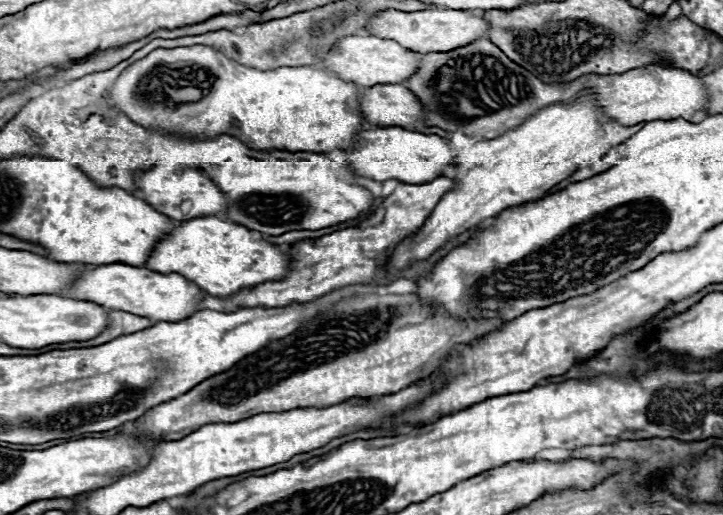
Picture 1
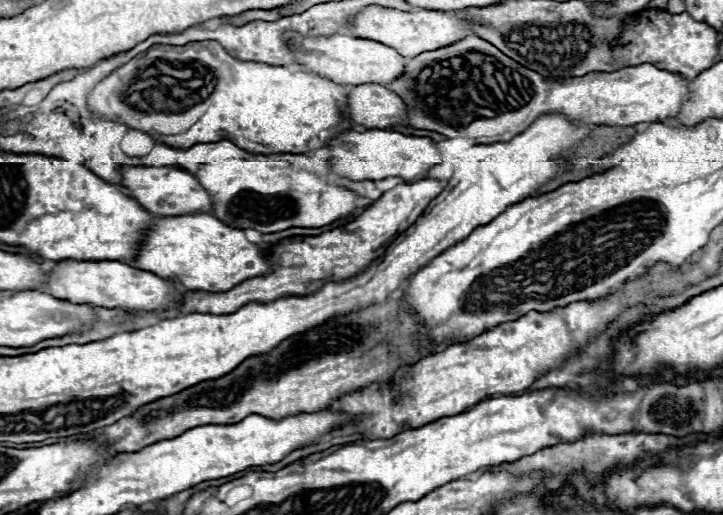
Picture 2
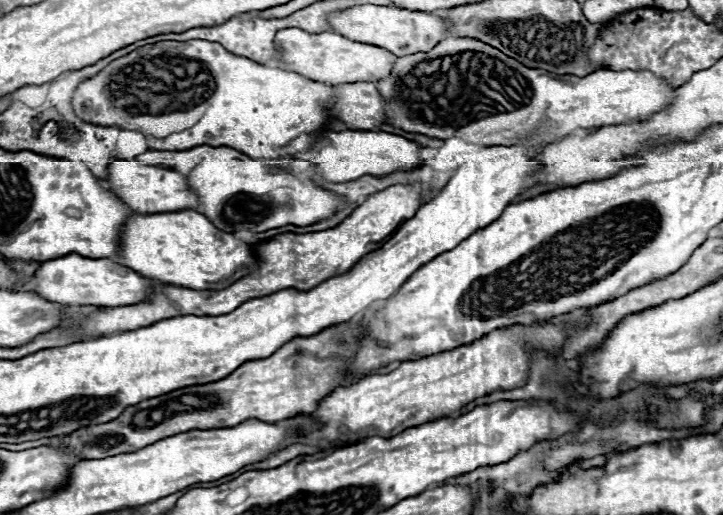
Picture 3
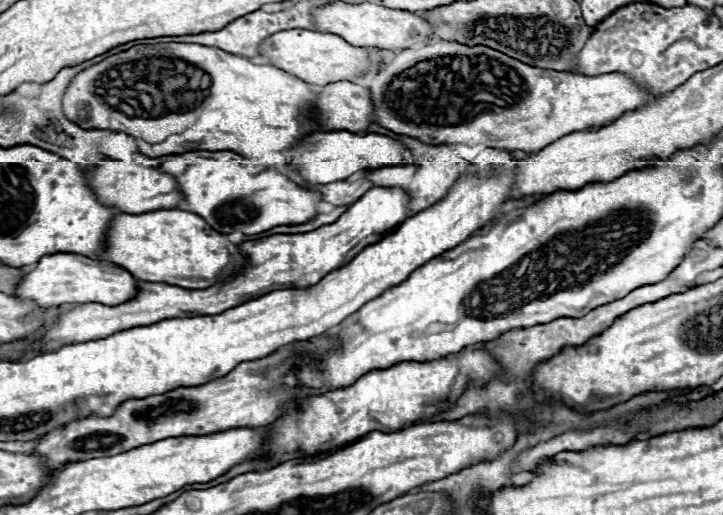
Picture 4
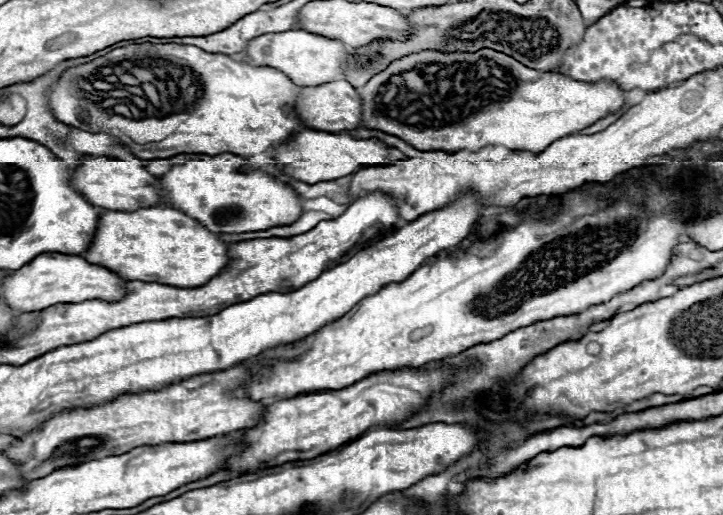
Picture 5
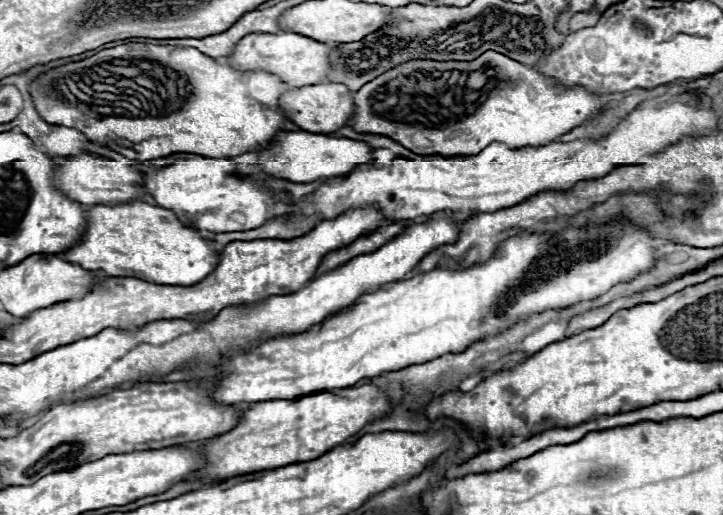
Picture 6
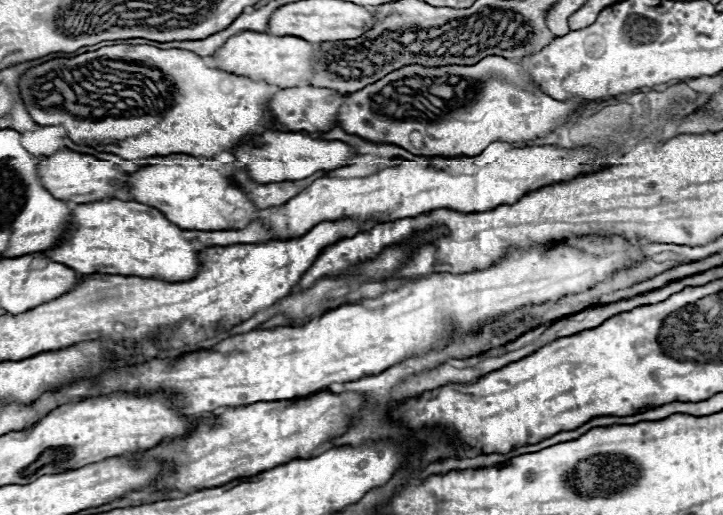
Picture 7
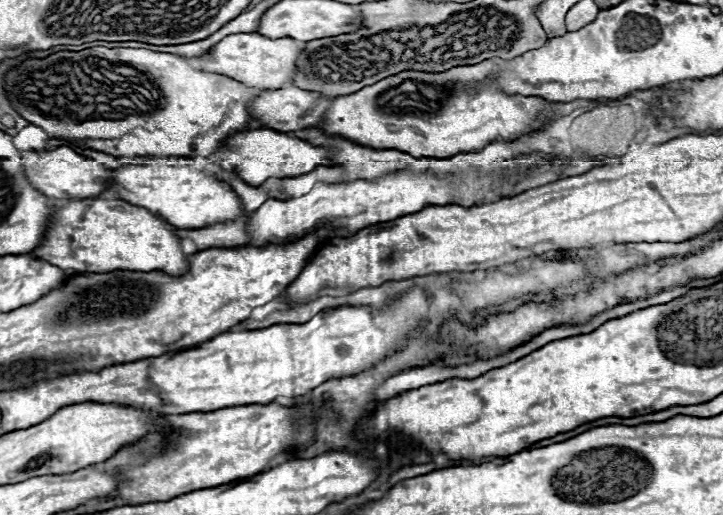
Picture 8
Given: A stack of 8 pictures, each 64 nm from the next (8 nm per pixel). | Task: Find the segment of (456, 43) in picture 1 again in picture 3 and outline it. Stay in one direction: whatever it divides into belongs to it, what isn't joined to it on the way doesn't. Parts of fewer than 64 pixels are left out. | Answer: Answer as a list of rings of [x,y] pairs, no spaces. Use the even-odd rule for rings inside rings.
[[[362,4],[340,12],[330,12],[326,20],[330,22],[332,30],[340,32],[352,42],[370,42],[372,46],[382,46],[384,50],[394,52],[396,56],[414,54],[418,50],[430,50],[446,36],[446,24],[440,16],[432,16],[428,12],[412,12],[396,6]]]

